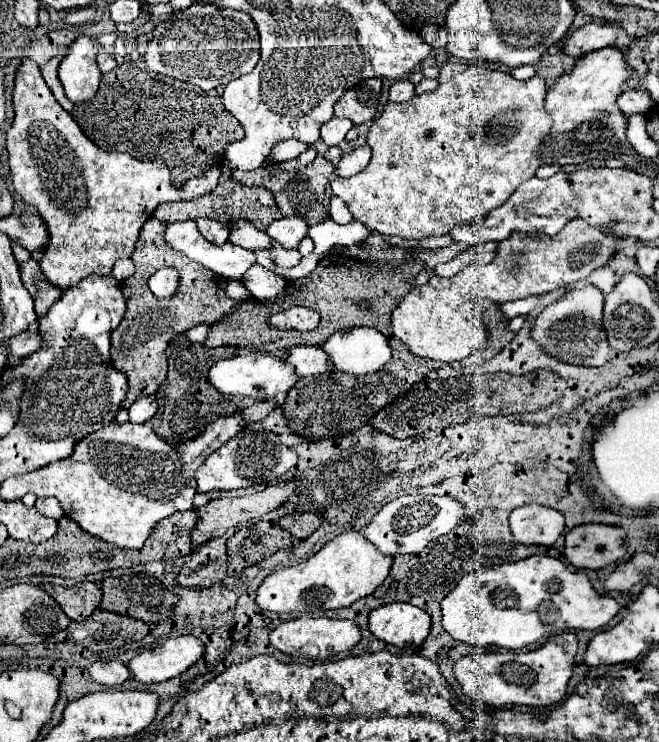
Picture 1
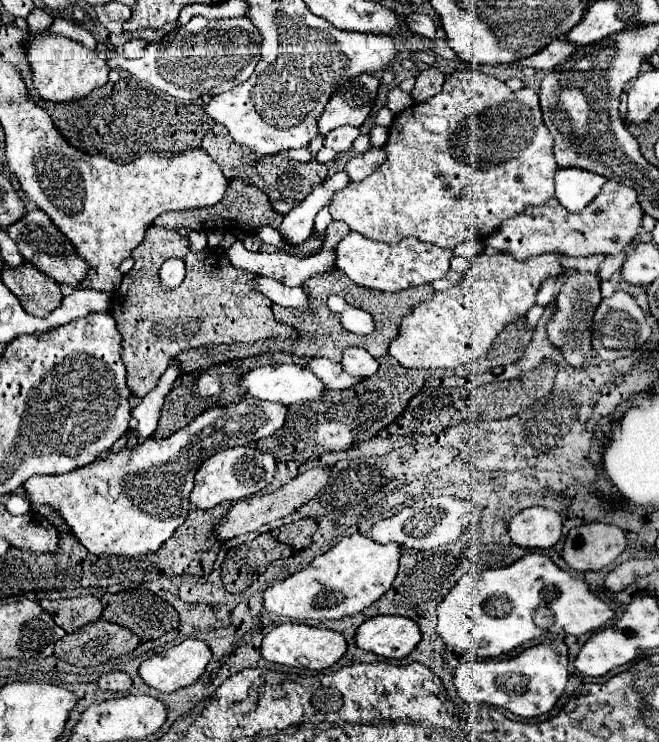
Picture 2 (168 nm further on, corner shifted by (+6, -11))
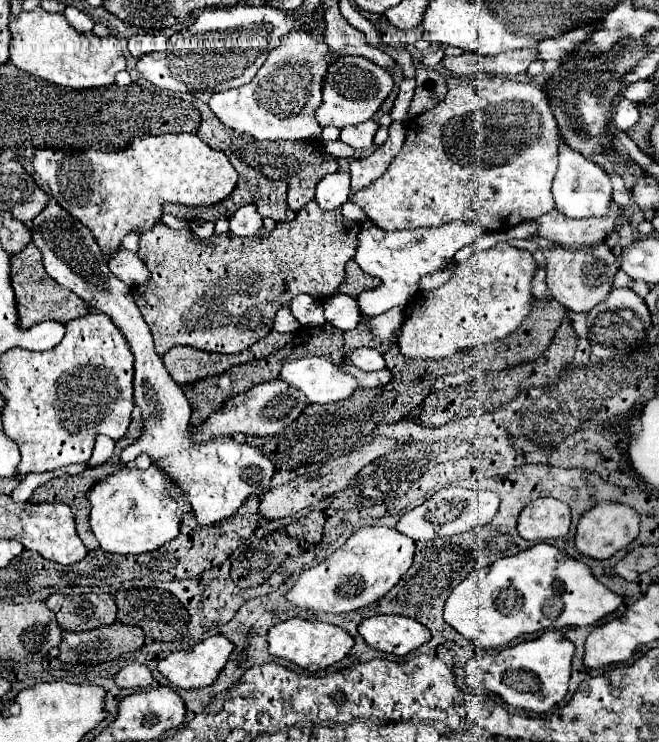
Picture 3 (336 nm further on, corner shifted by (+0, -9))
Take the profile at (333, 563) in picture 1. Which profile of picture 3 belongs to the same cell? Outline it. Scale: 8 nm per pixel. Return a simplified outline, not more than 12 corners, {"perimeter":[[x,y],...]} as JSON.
{"perimeter":[[360,528],[286,592],[292,606],[344,614],[388,594],[414,540]]}

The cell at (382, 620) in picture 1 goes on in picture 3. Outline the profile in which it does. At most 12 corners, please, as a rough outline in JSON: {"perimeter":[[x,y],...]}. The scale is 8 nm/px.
{"perimeter":[[372,616],[358,630],[370,648],[406,656],[430,630],[406,616]]}

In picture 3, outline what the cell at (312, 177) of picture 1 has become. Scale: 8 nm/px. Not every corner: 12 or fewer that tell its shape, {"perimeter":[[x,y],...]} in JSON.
{"perimeter":[[258,142],[248,164],[264,160],[272,180],[286,180],[288,208],[302,210],[336,160],[310,142]]}

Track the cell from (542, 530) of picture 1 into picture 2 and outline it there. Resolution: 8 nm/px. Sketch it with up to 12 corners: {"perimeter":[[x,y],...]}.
{"perimeter":[[532,506],[510,520],[512,542],[548,550],[562,536],[556,510]]}

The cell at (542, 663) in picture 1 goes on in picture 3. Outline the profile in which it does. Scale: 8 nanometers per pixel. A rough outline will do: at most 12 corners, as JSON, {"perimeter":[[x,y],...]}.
{"perimeter":[[536,640],[474,656],[470,688],[544,714],[568,692],[574,644]]}

